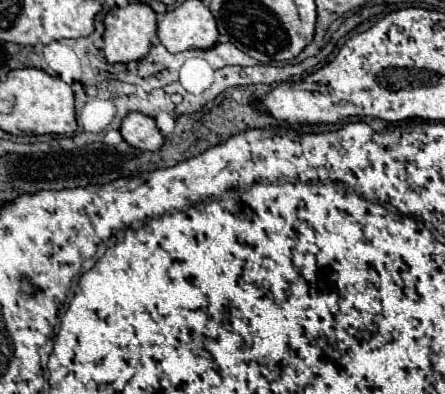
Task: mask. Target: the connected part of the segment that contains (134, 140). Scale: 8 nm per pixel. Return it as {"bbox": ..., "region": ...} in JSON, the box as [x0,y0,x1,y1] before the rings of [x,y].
{"bbox":[119,113,163,151],"region":[[[129,113],[119,131],[131,147],[141,151],[159,151],[163,145],[163,135],[157,131],[155,121],[143,113]]]}

